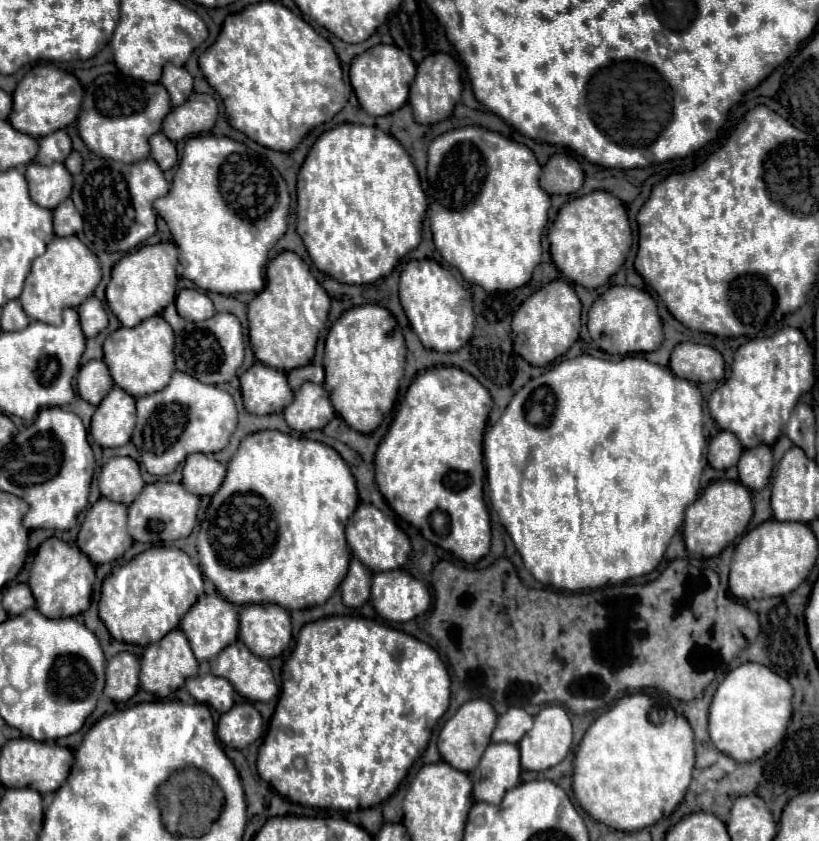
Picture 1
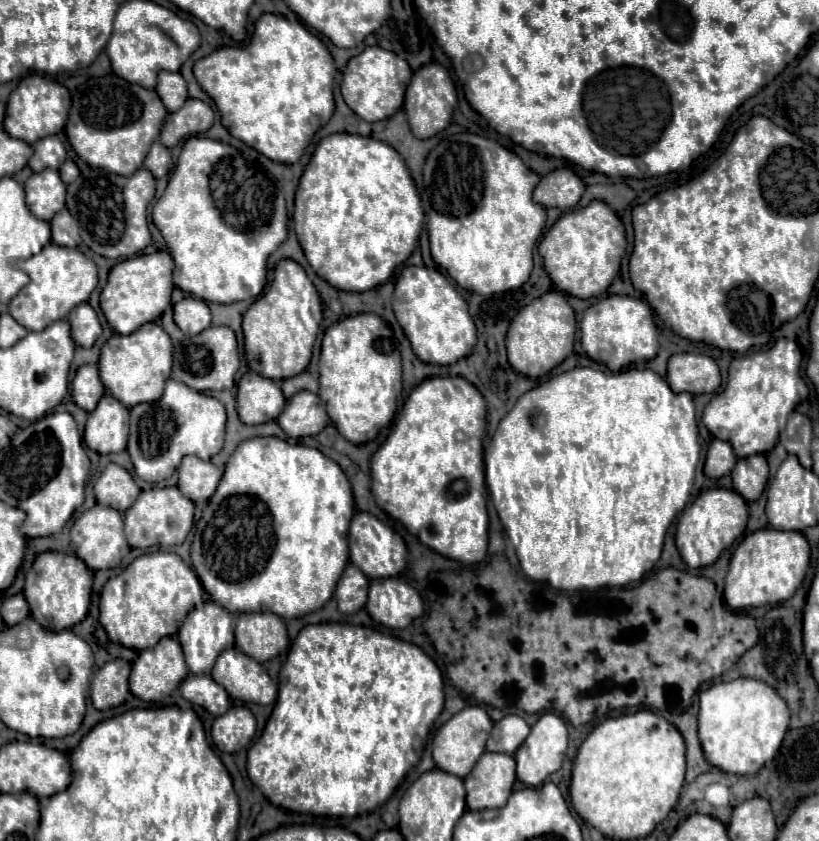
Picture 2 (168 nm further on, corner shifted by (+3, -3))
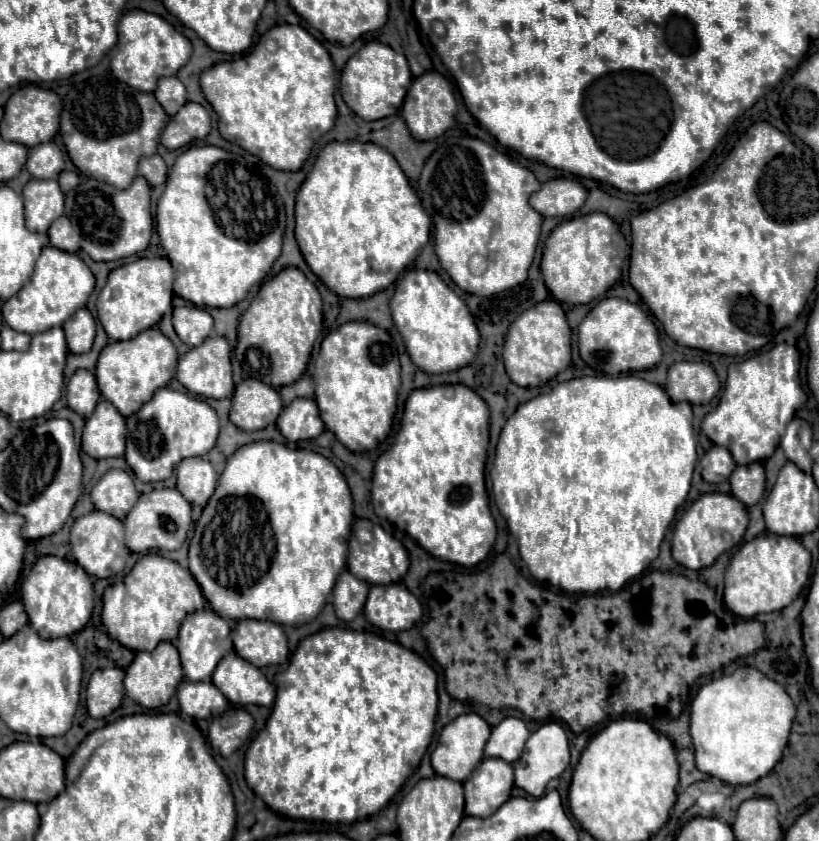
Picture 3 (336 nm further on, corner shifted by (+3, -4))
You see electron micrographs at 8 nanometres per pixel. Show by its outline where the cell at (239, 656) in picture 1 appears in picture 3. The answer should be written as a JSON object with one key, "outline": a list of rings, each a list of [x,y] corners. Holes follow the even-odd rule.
{"outline":[[[226,654],[214,674],[212,682],[226,694],[232,704],[256,704],[256,706],[272,706],[276,690],[266,680],[266,676],[250,662],[240,658],[238,654]]]}

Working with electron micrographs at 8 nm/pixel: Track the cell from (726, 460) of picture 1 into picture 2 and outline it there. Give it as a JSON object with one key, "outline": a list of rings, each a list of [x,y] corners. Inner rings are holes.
{"outline":[[[714,439],[708,447],[708,455],[706,455],[706,465],[704,465],[704,475],[720,479],[724,475],[730,473],[730,469],[736,465],[736,455],[730,449],[728,441],[718,441]]]}

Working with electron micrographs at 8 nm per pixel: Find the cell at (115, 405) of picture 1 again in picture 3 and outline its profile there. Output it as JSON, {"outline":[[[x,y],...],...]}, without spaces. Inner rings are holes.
{"outline":[[[100,400],[94,414],[86,420],[82,450],[92,458],[124,456],[126,420],[112,402]]]}

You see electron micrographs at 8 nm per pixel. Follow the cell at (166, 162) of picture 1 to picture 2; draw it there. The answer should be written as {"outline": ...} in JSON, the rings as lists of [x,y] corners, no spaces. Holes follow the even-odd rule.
{"outline":[[[158,141],[152,143],[152,147],[150,147],[150,151],[148,151],[146,159],[144,159],[144,167],[150,169],[150,173],[156,179],[166,177],[172,171],[172,167],[174,167],[172,157],[170,157],[170,151],[162,143],[158,143]]]}

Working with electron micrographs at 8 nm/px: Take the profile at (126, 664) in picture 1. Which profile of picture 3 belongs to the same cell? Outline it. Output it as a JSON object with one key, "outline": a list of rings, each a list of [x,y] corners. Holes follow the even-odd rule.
{"outline":[[[102,668],[90,676],[86,688],[86,706],[92,718],[104,718],[114,712],[124,698],[124,670]]]}

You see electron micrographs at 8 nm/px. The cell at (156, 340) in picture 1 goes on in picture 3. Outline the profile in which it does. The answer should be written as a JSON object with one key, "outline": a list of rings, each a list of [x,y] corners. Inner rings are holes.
{"outline":[[[158,328],[144,330],[142,334],[126,342],[112,340],[106,344],[106,348],[100,352],[98,358],[96,366],[98,388],[106,400],[118,406],[118,412],[122,416],[130,416],[138,412],[154,396],[158,388],[166,386],[172,380],[176,372],[176,360],[178,354],[174,344]]]}

